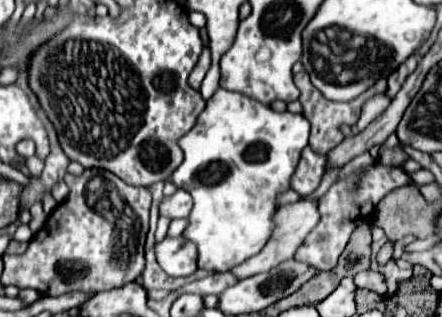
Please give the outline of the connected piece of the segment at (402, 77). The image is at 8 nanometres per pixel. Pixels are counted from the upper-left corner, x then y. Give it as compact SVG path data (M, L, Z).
M414 54L414 56L408 58L398 70L394 70L394 72L388 76L388 90L386 90L386 96L388 96L390 100L398 94L398 90L400 90L402 84L406 82L406 78L416 70L416 64L418 64L418 58L416 58L416 54Z

